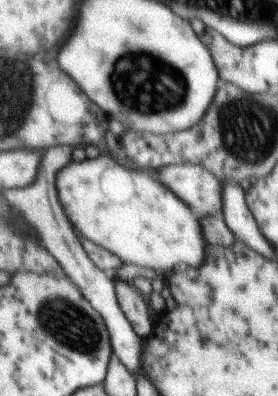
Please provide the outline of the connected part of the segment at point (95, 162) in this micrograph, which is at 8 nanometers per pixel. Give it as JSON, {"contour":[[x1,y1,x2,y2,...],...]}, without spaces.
{"contour":[[107,155,84,158,59,169,55,189,72,228,87,241,110,250,122,263,167,275,179,267,197,267,203,259,205,235,199,216,153,177,125,168]]}

